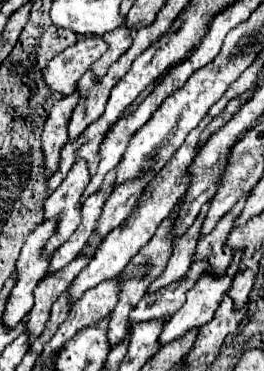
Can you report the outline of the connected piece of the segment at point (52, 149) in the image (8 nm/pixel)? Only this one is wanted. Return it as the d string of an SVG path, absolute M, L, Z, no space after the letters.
M74 92L72 96L64 96L56 106L52 108L44 132L42 132L42 146L46 154L46 174L52 176L58 170L60 164L60 150L68 142L68 118L72 116L72 110L76 108L78 94Z

